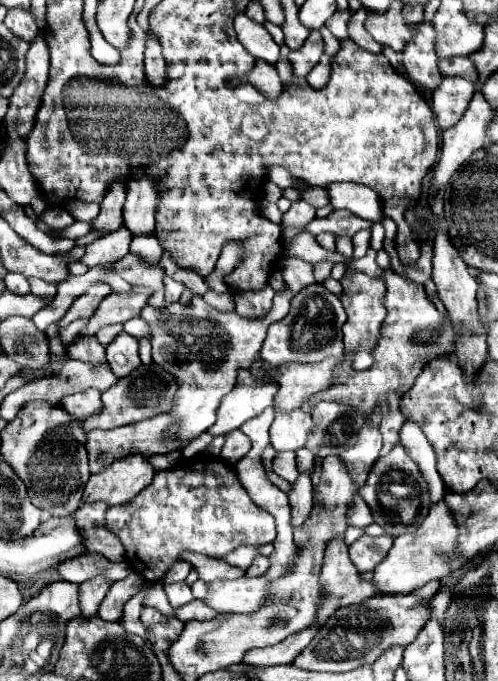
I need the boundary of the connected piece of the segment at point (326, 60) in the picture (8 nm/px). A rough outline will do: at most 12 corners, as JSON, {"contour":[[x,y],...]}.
{"contour":[[321,56],[319,64],[307,74],[311,88],[323,88],[329,82],[331,58]]}

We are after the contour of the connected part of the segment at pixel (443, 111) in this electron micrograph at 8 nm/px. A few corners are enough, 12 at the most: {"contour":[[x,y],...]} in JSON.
{"contour":[[447,76],[431,92],[441,130],[463,116],[475,84]]}

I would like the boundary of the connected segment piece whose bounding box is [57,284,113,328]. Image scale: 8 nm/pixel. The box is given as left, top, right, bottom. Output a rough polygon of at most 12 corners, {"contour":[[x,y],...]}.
{"contour":[[105,284],[91,286],[71,304],[57,322],[59,328],[73,320],[92,316],[103,296],[111,294]]}

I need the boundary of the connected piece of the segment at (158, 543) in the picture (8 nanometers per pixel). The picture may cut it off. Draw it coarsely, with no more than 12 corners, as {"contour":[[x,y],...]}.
{"contour":[[231,466],[157,472],[105,520],[161,580],[181,552],[275,540]]}

